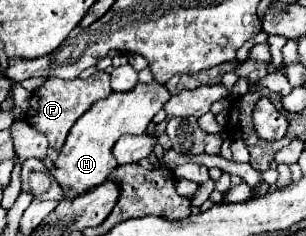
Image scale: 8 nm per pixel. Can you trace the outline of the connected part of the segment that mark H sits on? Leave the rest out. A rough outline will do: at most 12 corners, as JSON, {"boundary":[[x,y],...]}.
{"boundary":[[157,81],[111,93],[75,121],[49,169],[75,199],[107,181],[125,133],[167,103]]}

